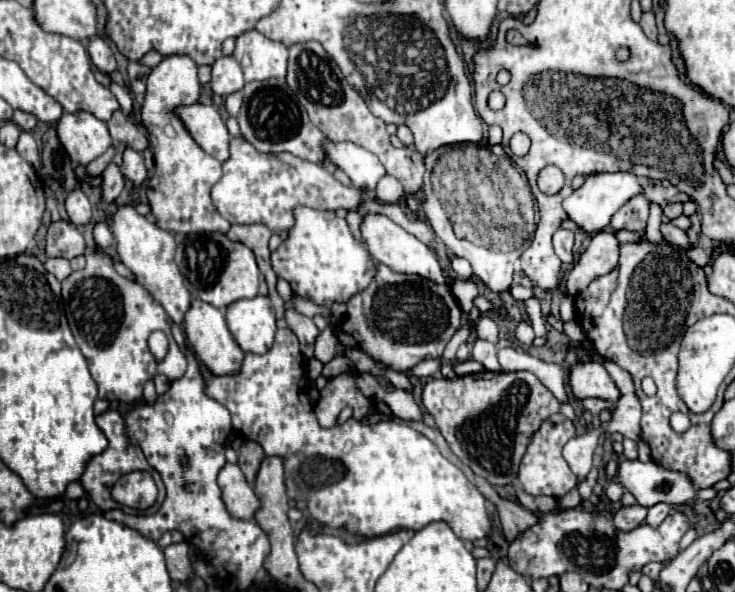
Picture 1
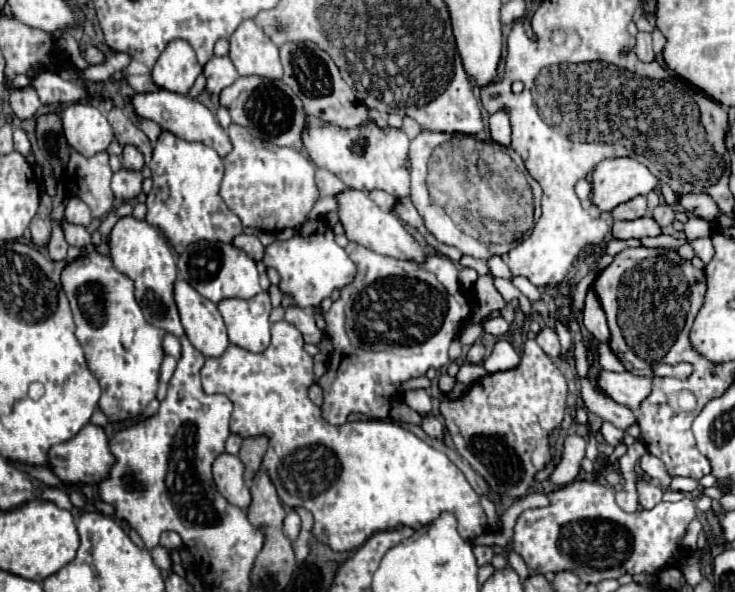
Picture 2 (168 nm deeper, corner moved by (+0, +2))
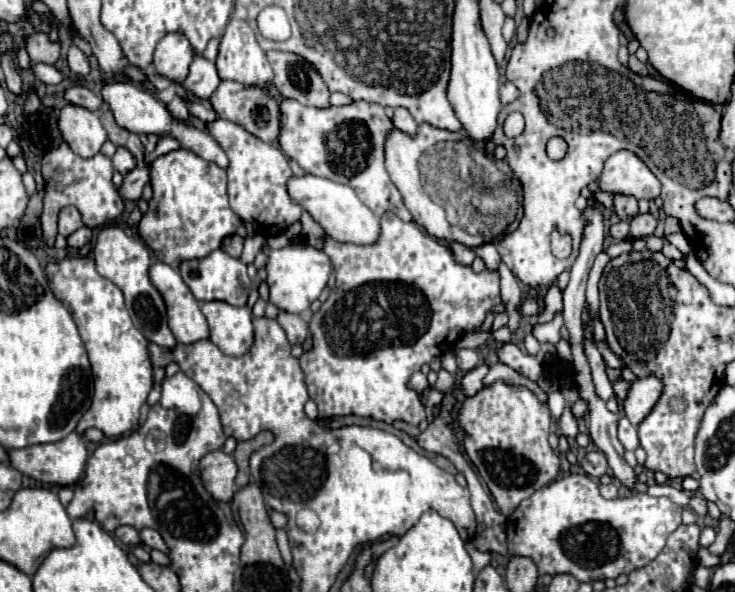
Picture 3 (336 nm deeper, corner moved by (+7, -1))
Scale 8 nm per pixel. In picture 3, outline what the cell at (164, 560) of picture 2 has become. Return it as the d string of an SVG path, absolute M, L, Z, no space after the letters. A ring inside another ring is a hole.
M124 525L119 526L115 532L114 536L117 540L122 542L126 545L139 545L141 543L138 531L135 528L132 528L131 526Z

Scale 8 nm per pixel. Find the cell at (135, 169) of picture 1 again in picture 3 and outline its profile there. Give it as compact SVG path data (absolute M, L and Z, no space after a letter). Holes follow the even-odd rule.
M118 148L116 154L112 156L112 164L120 174L128 174L136 166L136 160L126 148Z

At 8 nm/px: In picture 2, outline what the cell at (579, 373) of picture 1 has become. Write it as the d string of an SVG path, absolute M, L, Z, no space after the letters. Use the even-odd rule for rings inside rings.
M601 371L601 377L597 383L607 393L607 397L611 397L615 403L625 405L633 411L643 403L643 399L649 397L649 393L653 389L651 377L633 375L629 371L625 371L625 373Z

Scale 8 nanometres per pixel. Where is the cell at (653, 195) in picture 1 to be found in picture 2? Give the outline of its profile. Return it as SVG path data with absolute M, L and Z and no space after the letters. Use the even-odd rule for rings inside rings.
M705 193L681 197L681 199L679 199L679 205L681 205L689 215L701 217L701 219L705 219L705 221L709 221L709 223L719 217L719 207L717 207L717 203L715 203L709 195L705 195Z

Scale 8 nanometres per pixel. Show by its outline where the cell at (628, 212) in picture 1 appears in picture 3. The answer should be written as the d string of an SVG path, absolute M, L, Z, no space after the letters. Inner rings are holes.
M616 196L614 198L614 212L618 218L632 218L638 214L638 200L634 196Z

